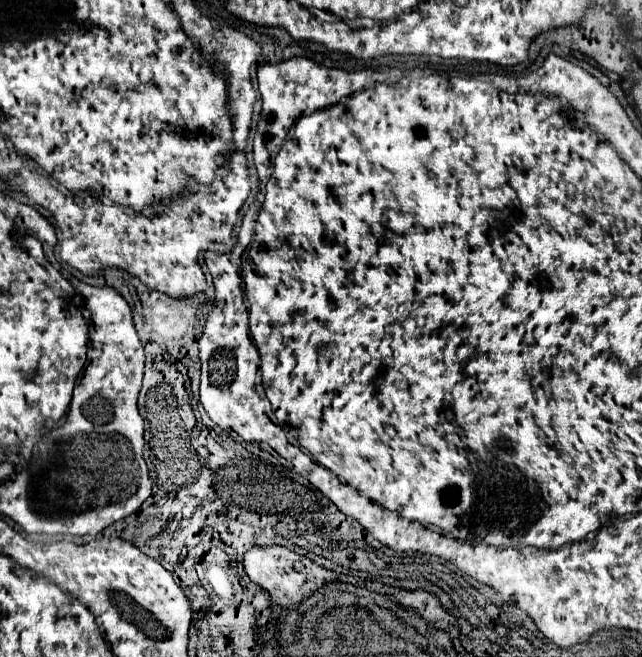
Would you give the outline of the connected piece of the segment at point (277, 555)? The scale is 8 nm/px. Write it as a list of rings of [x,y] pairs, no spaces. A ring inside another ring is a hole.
[[[253,546],[245,552],[243,556],[243,566],[245,566],[245,572],[249,574],[249,578],[259,584],[261,588],[265,588],[273,602],[277,604],[277,608],[273,610],[275,614],[279,614],[281,608],[291,608],[293,604],[297,604],[299,600],[303,600],[309,592],[313,592],[315,588],[311,588],[311,572],[313,570],[321,570],[323,574],[333,574],[329,572],[327,568],[321,568],[317,566],[313,560],[309,560],[307,556],[301,556],[285,546]]]

